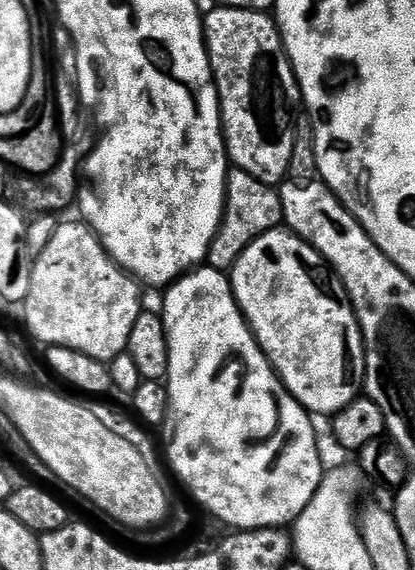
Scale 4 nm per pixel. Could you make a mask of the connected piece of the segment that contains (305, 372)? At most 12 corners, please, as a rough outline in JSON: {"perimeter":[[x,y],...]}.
{"perimeter":[[265,232],[229,271],[284,388],[334,416],[363,334],[309,243]]}

